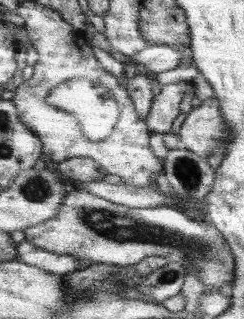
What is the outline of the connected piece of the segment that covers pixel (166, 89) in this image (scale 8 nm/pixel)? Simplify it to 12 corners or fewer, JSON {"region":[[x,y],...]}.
{"region":[[187,82],[163,86],[147,116],[153,134],[171,130],[183,112]]}

